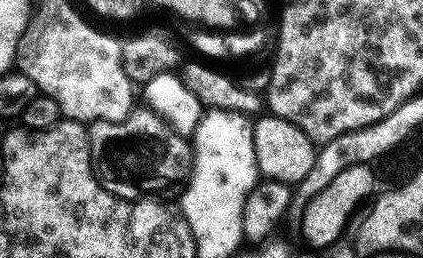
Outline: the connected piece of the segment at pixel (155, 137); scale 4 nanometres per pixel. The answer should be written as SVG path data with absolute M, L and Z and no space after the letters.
M135 107L123 121L96 120L88 130L93 172L103 187L122 200L134 202L143 195L142 191L156 192L172 184L181 185L194 166L191 141L150 107Z

